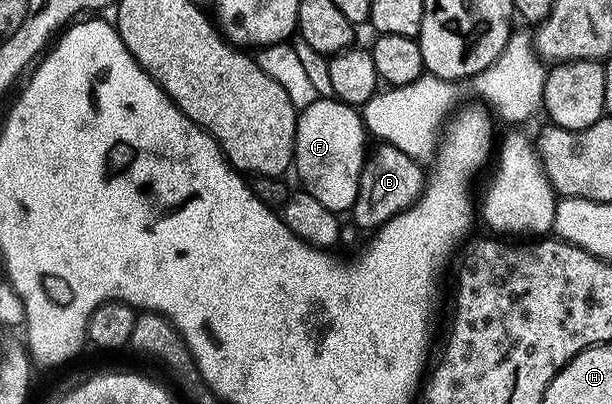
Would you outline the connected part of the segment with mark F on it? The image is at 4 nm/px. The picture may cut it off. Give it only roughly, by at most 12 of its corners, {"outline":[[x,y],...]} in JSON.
{"outline":[[318,98],[295,117],[294,175],[325,210],[357,202],[369,133]]}

